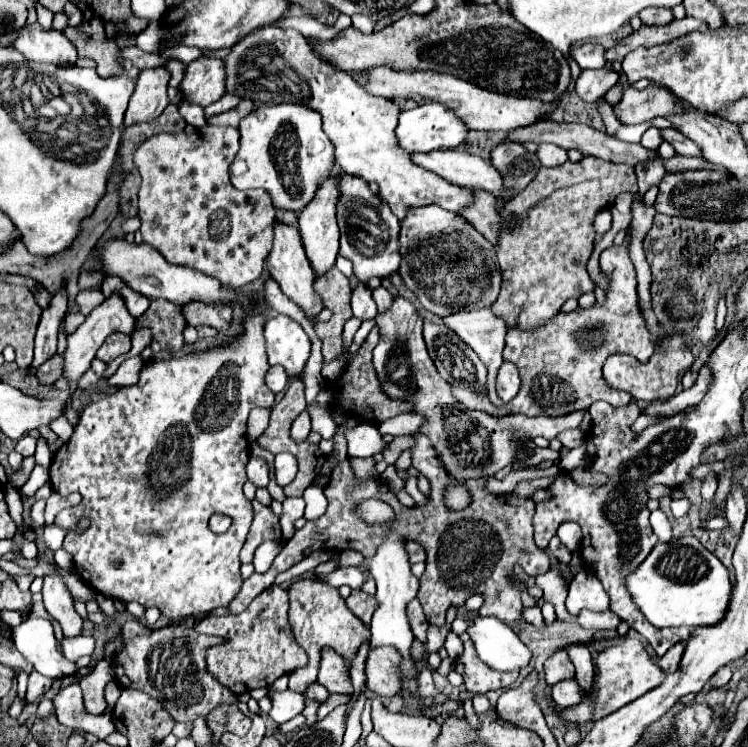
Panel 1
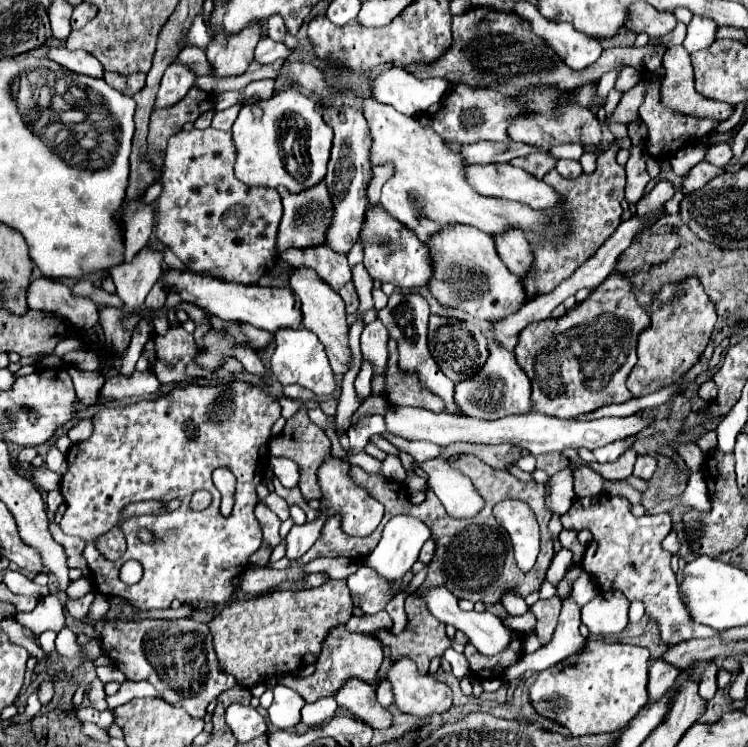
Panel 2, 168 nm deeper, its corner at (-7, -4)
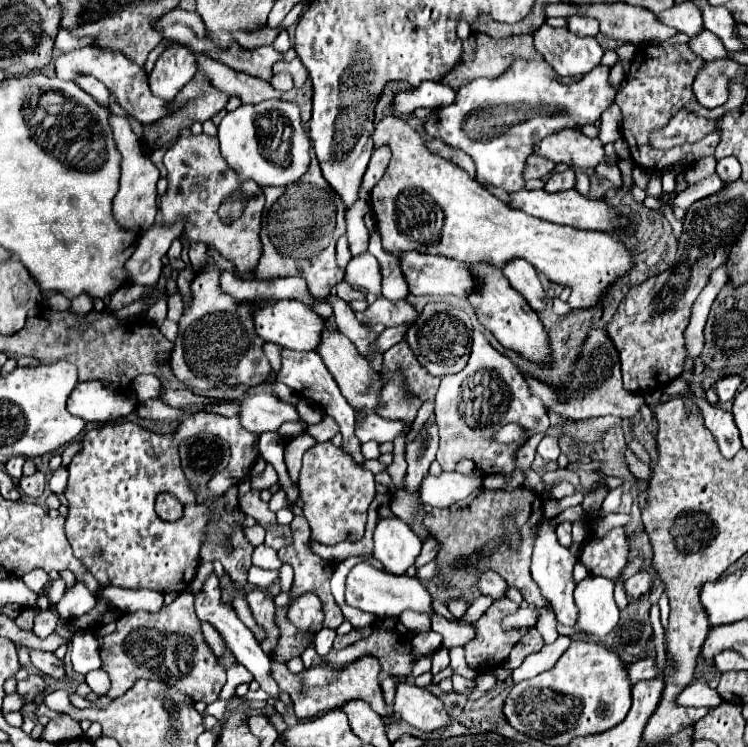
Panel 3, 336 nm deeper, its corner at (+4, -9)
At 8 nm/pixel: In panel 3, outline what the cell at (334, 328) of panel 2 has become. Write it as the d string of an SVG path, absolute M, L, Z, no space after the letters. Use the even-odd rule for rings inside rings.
M325 319L325 327L323 327L323 333L321 333L321 339L319 339L319 345L315 351L321 355L325 367L337 381L343 397L347 399L347 403L351 407L355 407L355 409L365 407L365 411L371 411L377 407L377 393L381 389L379 377L373 377L369 361L357 351L357 347L353 347L353 343L349 343L349 339L345 339L345 335L341 335L341 331L335 327L335 323L331 319Z

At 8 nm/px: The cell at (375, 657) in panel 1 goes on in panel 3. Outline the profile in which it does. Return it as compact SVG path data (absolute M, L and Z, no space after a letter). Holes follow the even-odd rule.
M397 683L393 713L421 731L435 731L449 725L443 703L429 689L419 689L409 683Z

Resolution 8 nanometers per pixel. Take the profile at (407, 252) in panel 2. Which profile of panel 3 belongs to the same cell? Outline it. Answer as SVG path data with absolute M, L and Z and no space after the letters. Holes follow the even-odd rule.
M409 251L405 255L399 257L399 265L403 271L403 277L407 281L409 293L411 295L455 295L455 297L467 297L475 283L473 283L473 275L469 273L467 263L449 259L449 257L441 257L441 255L425 255L419 251Z

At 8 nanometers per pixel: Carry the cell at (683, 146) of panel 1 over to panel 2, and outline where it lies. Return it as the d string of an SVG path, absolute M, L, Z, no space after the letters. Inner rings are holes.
M718 144L718 146L712 146L712 148L708 148L708 152L706 152L706 160L708 162L712 162L714 166L720 166L720 168L724 168L730 160L732 160L732 148L730 148L730 144Z

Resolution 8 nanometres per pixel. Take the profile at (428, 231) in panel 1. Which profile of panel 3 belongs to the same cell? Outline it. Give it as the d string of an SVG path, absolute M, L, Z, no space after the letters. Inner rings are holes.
M491 263L471 265L471 275L473 275L477 287L467 297L467 301L469 301L471 309L475 311L479 323L485 329L489 329L503 347L513 349L513 351L525 355L527 359L543 363L545 357L549 355L549 337L547 337L547 331L541 325L537 313L529 307L529 303L525 303L525 299L511 287L511 283L505 279L501 269L495 269Z

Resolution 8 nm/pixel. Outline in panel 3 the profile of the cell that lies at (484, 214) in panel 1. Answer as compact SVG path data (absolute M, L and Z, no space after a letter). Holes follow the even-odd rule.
M513 259L513 261L505 263L505 267L501 267L501 271L509 279L511 287L515 287L515 291L519 291L535 311L545 307L545 303L543 303L545 291L539 283L539 277L537 277L537 271L533 265L529 265L525 259Z

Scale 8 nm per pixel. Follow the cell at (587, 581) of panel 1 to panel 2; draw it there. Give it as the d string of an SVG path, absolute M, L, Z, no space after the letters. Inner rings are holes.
M528 610L528 614L524 614L524 616L504 614L504 616L498 616L498 618L502 620L502 624L504 624L506 628L512 628L512 630L522 632L522 634L530 634L530 632L534 630L534 626L536 626L536 617L530 610Z

